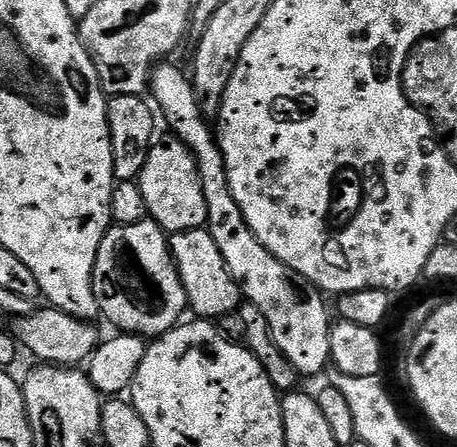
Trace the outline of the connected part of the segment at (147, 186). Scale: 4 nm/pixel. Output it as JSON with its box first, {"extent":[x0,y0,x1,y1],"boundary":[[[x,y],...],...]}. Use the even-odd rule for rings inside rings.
{"extent":[137,137,206,233],"boundary":[[[174,137],[166,138],[160,138],[151,144],[145,169],[141,169],[137,180],[141,197],[145,197],[148,216],[168,233],[206,228],[205,189],[201,189],[197,161],[181,140]]]}

